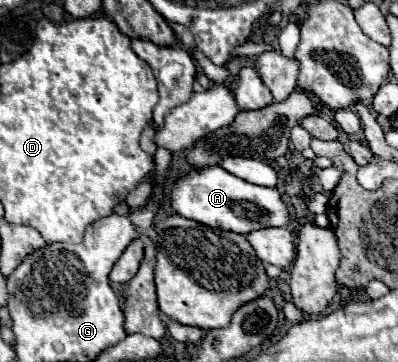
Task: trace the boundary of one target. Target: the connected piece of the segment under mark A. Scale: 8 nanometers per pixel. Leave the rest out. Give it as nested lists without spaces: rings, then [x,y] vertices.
[[[204,166],[200,170],[192,170],[192,174],[180,176],[170,190],[170,206],[184,218],[238,234],[248,234],[268,226],[286,226],[290,222],[288,208],[276,188],[250,184],[220,166]]]

